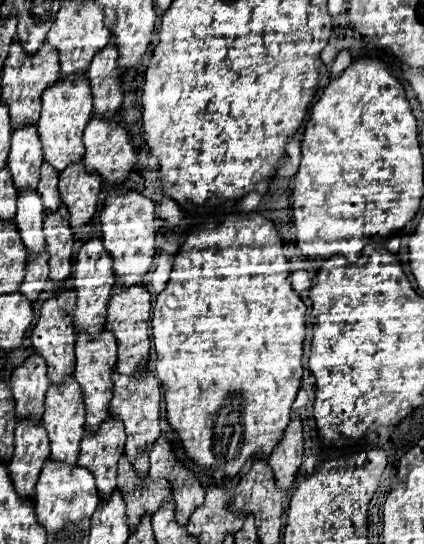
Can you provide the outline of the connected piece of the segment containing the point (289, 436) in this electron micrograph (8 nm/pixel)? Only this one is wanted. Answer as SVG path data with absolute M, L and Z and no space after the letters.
M294 416L286 426L280 442L274 446L268 462L272 464L274 476L282 490L292 488L294 478L302 466L304 442L302 442L302 418Z

